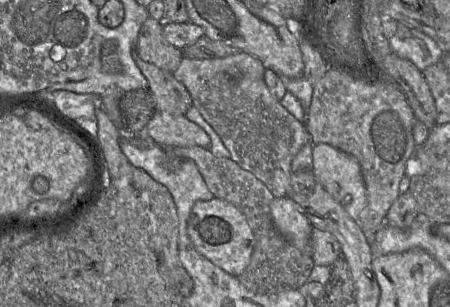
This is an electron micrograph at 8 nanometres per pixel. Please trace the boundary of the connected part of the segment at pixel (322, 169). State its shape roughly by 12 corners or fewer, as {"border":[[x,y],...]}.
{"border":[[313,145],[312,172],[351,218],[367,194],[358,159]]}

